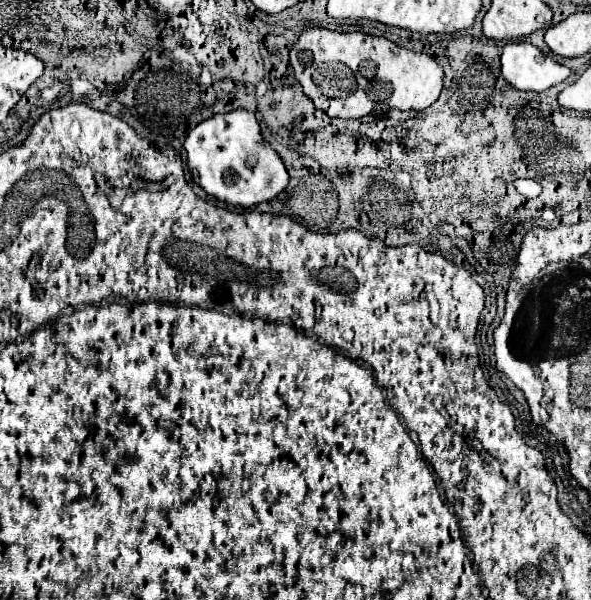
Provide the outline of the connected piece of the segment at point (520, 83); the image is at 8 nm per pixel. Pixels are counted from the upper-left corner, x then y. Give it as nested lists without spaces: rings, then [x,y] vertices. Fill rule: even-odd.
[[[507,43],[501,53],[501,75],[507,85],[519,91],[547,91],[553,85],[559,85],[571,75],[571,69],[559,65],[551,57],[543,55],[537,47],[529,43]]]

